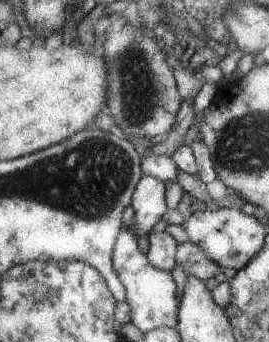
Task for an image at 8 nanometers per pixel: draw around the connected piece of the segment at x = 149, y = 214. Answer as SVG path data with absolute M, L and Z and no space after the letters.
M145 175L134 196L135 221L130 231L135 236L151 236L151 230L163 220L170 209L167 181Z

